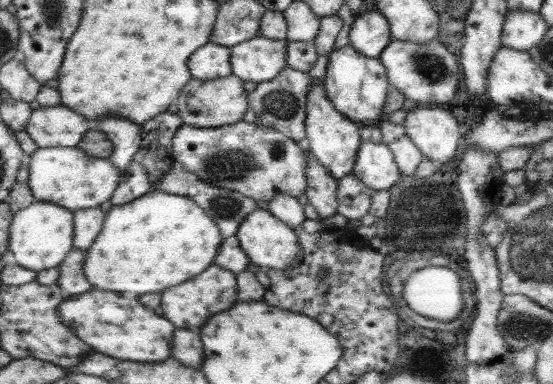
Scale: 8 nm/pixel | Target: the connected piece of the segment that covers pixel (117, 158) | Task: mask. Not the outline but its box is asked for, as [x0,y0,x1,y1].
[94,115,143,172]

